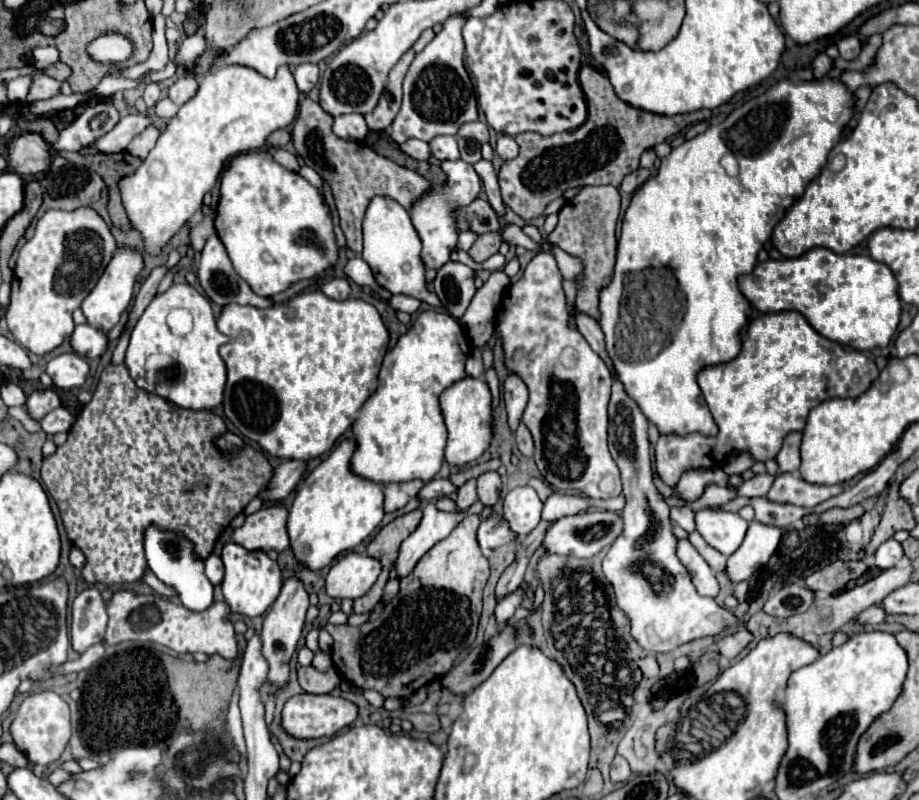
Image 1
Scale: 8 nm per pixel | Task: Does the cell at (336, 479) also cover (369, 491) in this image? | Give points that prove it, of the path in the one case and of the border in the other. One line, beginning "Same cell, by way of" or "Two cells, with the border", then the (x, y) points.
Same cell, by way of (348, 496)

